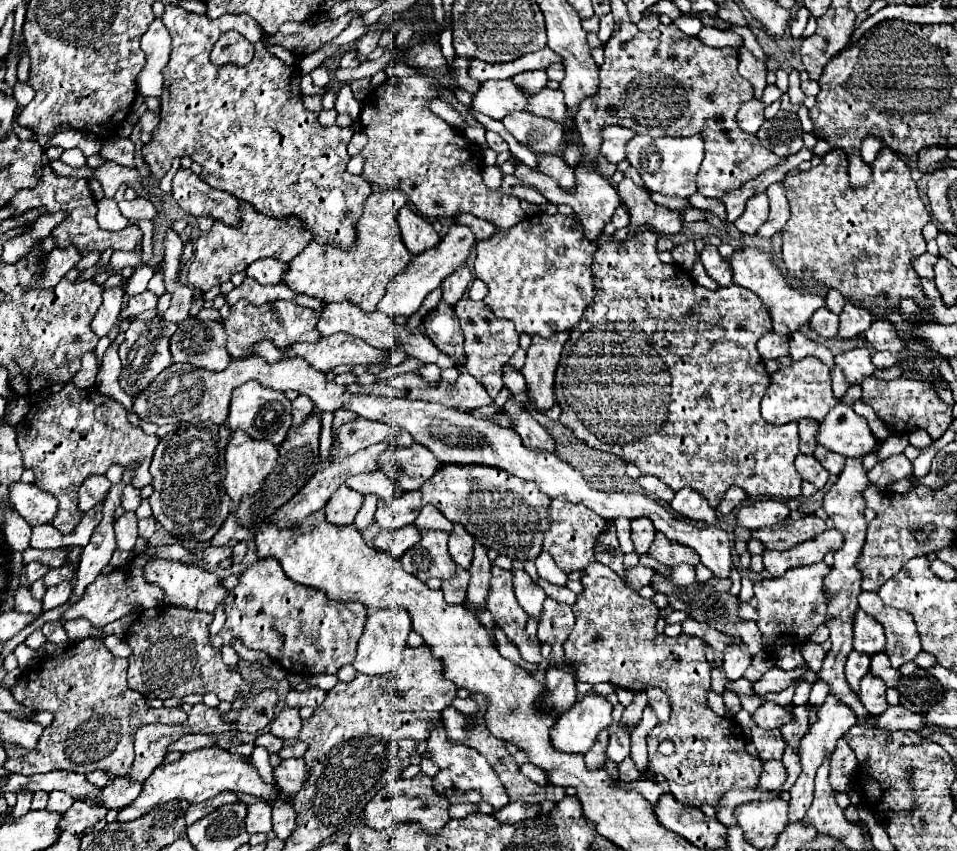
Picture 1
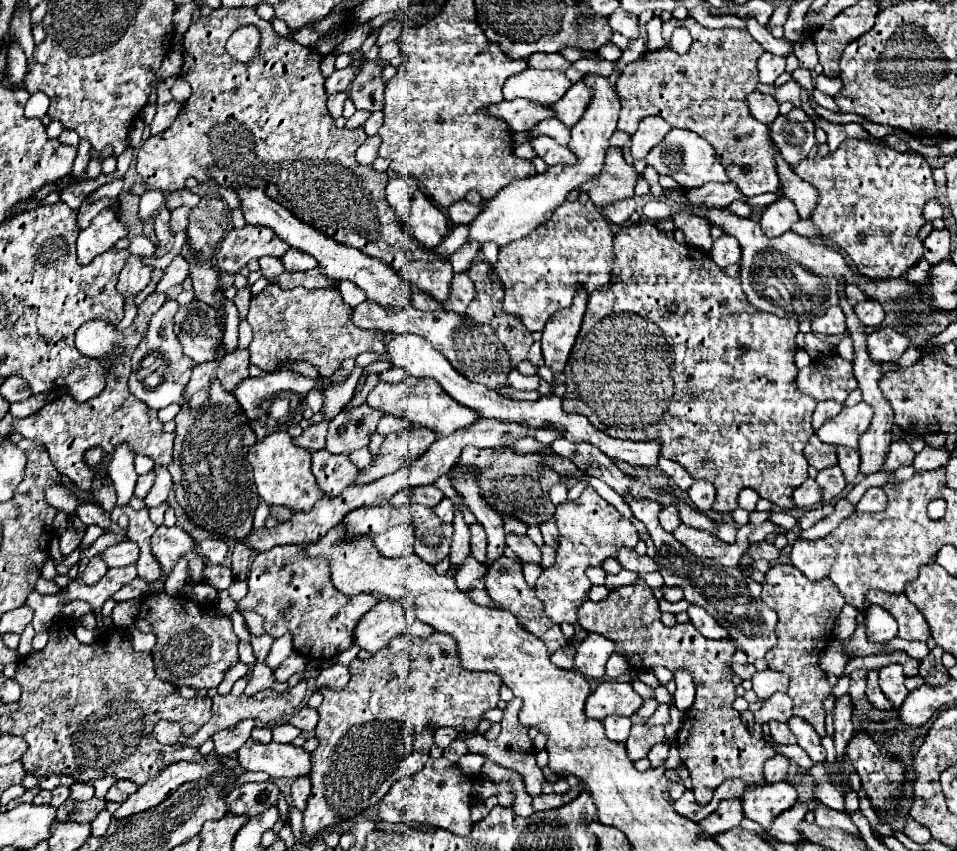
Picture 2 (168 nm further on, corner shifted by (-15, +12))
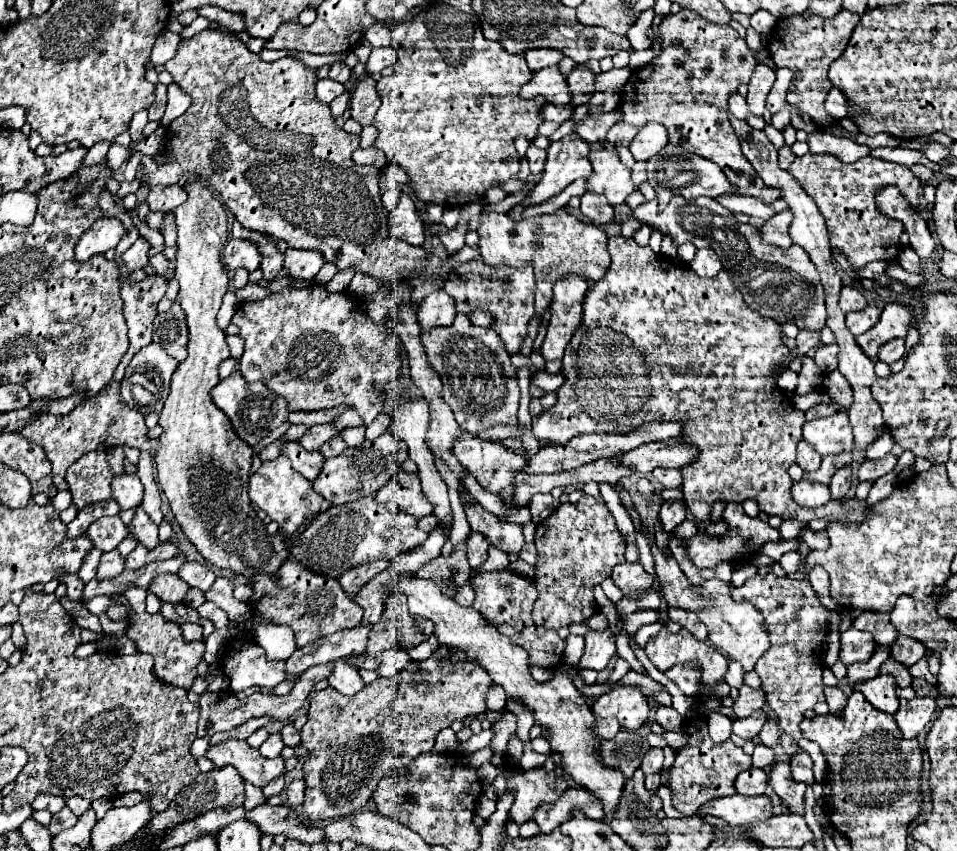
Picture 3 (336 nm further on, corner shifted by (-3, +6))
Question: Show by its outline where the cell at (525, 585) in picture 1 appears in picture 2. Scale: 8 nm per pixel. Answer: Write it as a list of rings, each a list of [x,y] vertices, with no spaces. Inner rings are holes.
[[[506,535],[508,547],[516,553],[516,557],[522,563],[534,563],[540,565],[540,547],[536,547],[530,537],[518,537],[518,535]]]

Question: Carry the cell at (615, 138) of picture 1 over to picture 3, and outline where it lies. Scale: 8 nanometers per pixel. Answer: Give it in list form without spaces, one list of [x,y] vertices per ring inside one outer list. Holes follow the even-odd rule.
[[[648,123],[630,145],[630,153],[636,161],[648,161],[668,143],[668,131],[658,123]]]

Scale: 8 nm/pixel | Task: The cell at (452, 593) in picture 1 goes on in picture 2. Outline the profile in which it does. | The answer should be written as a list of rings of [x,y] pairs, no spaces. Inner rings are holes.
[[[456,511],[454,513],[454,537],[452,537],[452,553],[450,553],[450,575],[458,573],[458,567],[462,561],[470,555],[470,533],[468,525],[464,523],[462,515]]]

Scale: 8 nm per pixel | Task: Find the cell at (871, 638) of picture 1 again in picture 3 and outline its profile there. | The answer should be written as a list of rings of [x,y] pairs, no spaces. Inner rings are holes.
[[[854,627],[840,633],[840,661],[848,667],[852,663],[864,663],[872,657],[876,643],[866,631],[856,631]]]

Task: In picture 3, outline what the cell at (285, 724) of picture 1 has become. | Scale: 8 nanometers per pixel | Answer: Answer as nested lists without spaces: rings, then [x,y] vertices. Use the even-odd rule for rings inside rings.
[[[288,723],[288,725],[280,731],[280,735],[282,735],[282,739],[284,739],[286,747],[296,747],[296,745],[300,743],[300,733],[294,729],[294,725],[292,725],[292,723]]]

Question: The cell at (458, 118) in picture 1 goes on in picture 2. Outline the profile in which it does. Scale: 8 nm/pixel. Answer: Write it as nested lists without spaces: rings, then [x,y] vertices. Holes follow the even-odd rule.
[[[524,99],[502,101],[502,103],[496,103],[496,105],[488,105],[486,113],[490,117],[498,117],[498,119],[506,121],[512,131],[528,131],[538,121],[552,117],[550,107],[536,105],[536,103],[524,101]]]

